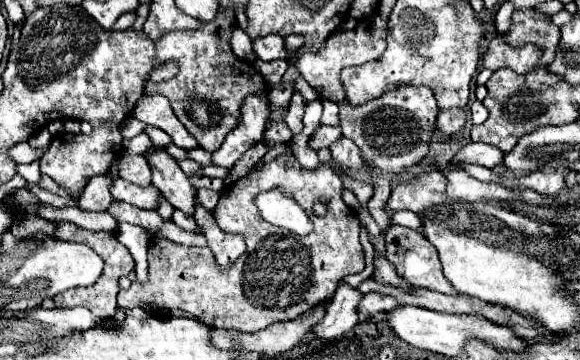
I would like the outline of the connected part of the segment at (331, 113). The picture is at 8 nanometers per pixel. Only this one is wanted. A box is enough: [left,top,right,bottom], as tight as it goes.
[321,98,339,124]

